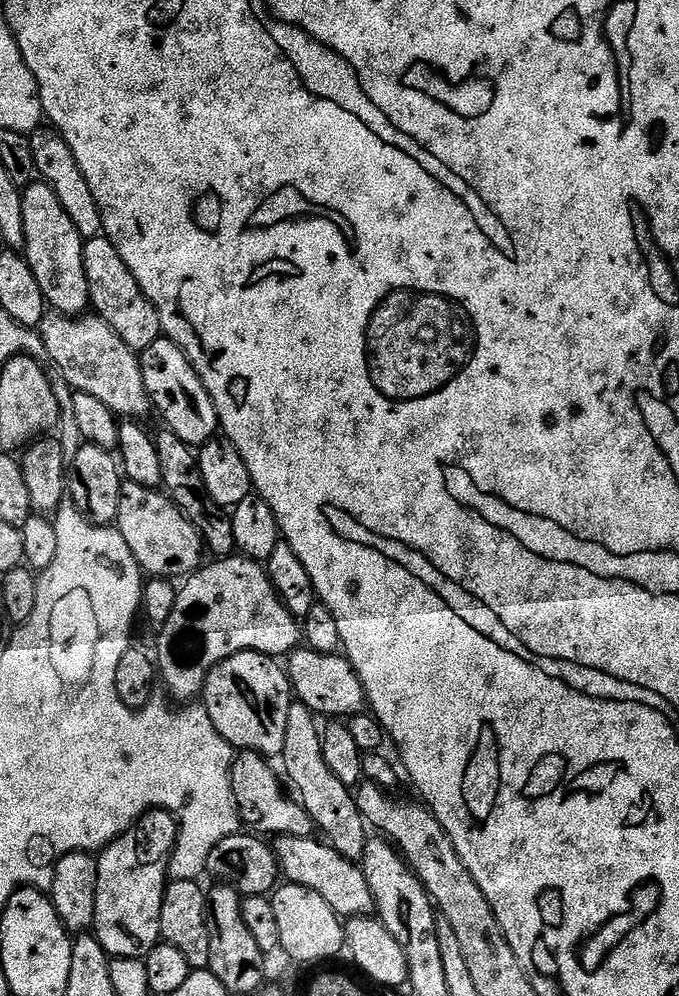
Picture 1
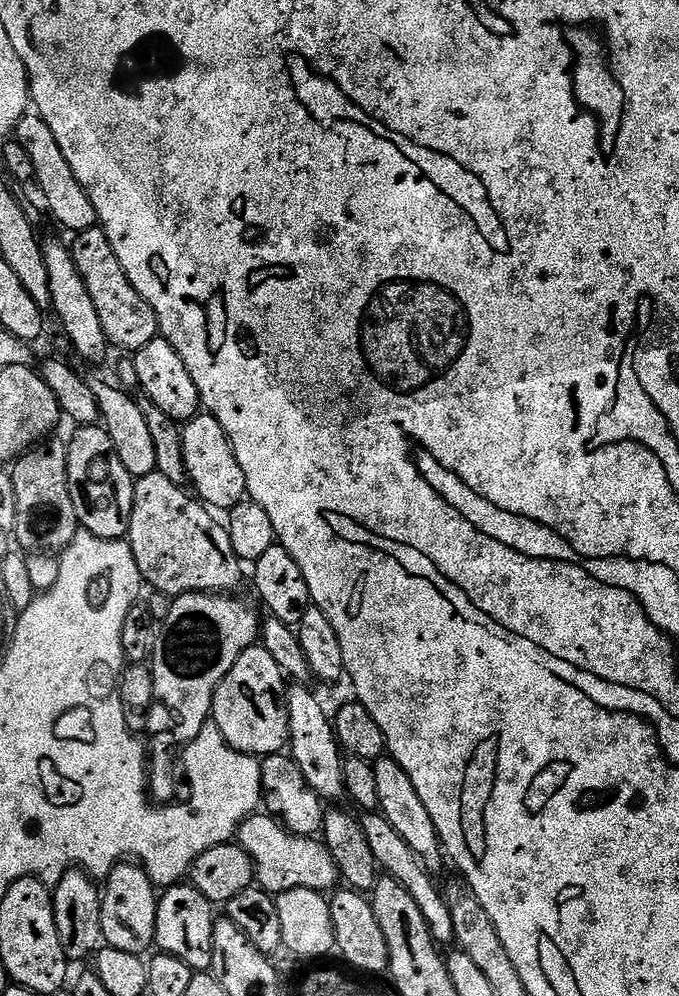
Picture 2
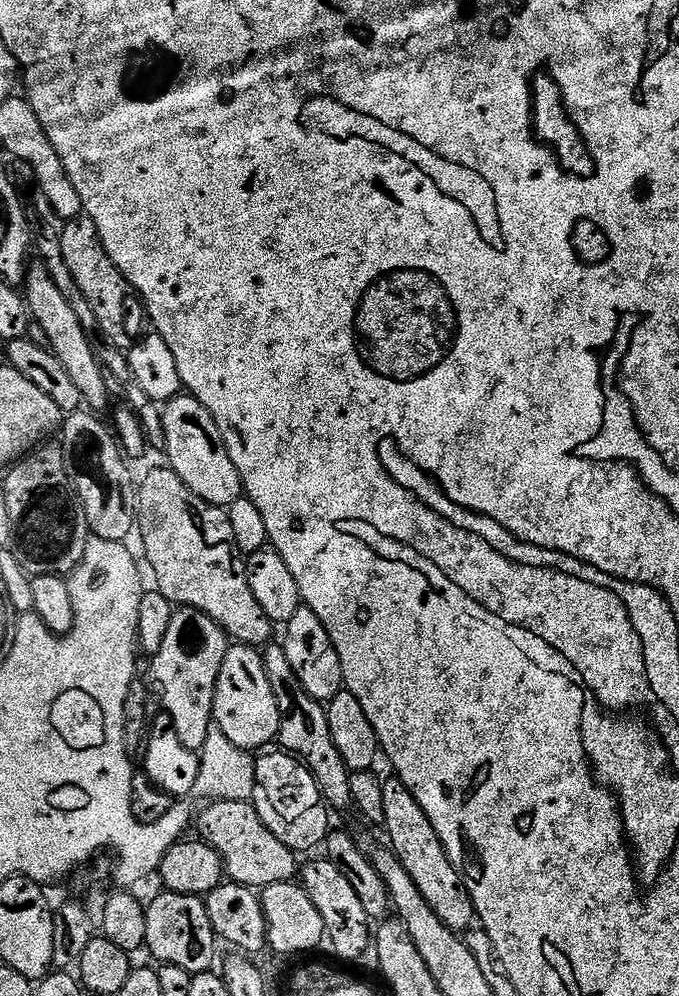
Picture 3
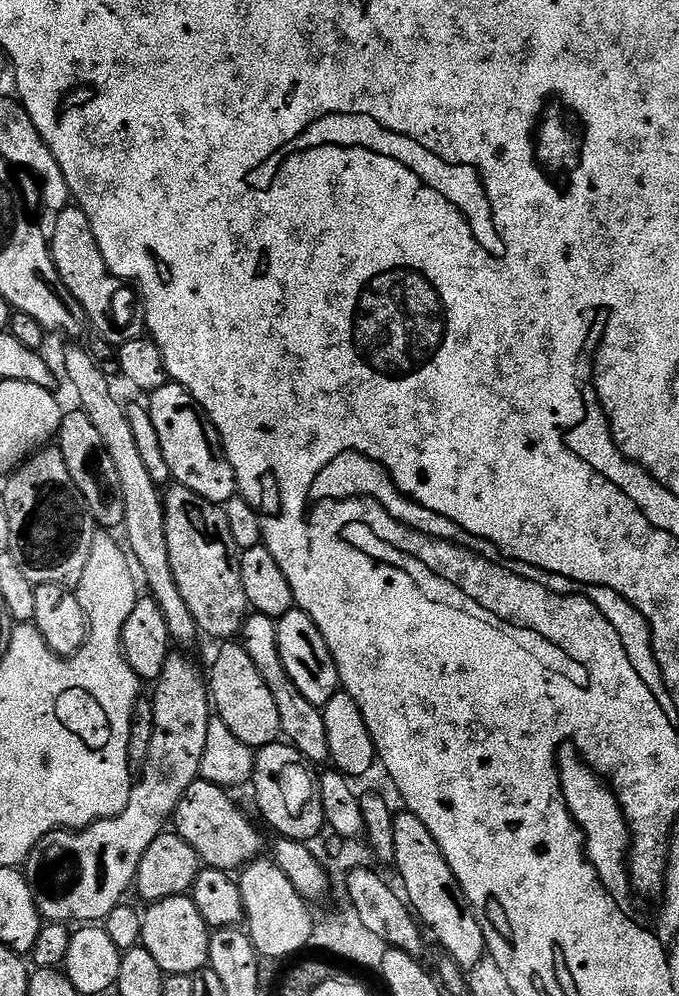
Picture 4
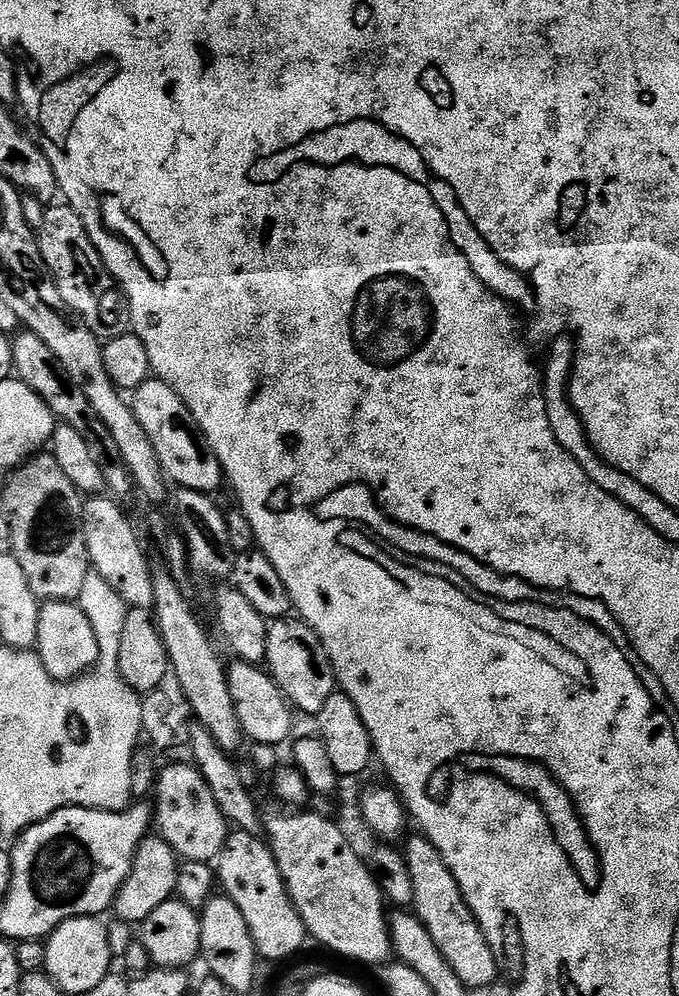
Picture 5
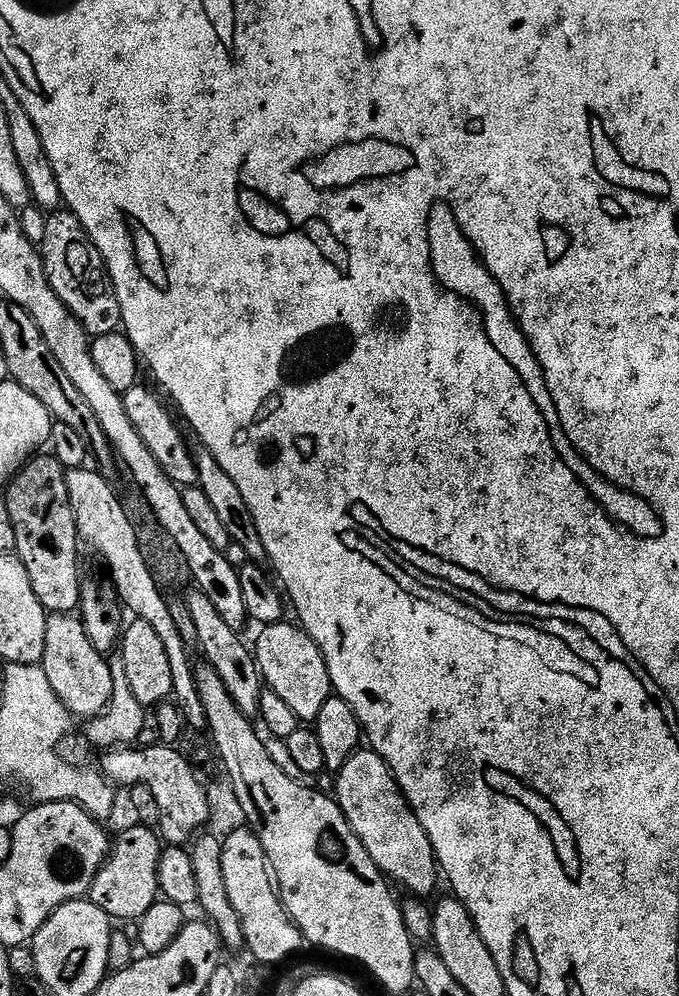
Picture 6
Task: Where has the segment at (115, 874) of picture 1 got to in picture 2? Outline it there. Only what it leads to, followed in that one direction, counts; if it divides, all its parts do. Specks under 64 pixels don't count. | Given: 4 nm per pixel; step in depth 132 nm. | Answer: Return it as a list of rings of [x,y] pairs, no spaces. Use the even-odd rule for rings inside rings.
[[[135,862],[117,864],[102,884],[101,934],[109,948],[137,954],[147,953],[156,938],[156,905],[158,889],[148,873]]]

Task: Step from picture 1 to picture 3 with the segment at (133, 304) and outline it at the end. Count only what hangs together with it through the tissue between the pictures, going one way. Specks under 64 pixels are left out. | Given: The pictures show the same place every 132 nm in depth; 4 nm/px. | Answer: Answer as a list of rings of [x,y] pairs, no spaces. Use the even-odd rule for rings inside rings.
[[[82,214],[61,227],[60,241],[62,258],[66,258],[66,266],[70,274],[74,274],[74,282],[78,282],[82,294],[86,294],[86,302],[90,302],[94,310],[94,318],[98,318],[99,335],[118,349],[131,348],[134,337],[128,333],[128,303],[134,300],[134,292],[122,270],[118,270],[110,254],[106,254],[106,246],[102,246],[102,238],[98,238],[98,226],[94,226],[89,216]]]

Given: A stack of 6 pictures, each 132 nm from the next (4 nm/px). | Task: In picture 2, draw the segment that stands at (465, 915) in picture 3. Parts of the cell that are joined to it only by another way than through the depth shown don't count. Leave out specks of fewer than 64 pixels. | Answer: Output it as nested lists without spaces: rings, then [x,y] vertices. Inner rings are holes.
[[[387,754],[376,760],[372,764],[372,769],[380,803],[379,815],[384,816],[386,822],[394,826],[394,830],[398,830],[398,834],[406,841],[406,846],[414,850],[416,857],[423,862],[429,872],[439,873],[439,868],[446,864],[442,855],[440,835],[434,826],[434,818],[430,818],[430,810],[422,806],[422,798],[418,798],[418,790],[414,790],[414,782],[410,782],[410,774],[406,774],[406,770],[402,770],[402,766],[398,766],[398,762]]]

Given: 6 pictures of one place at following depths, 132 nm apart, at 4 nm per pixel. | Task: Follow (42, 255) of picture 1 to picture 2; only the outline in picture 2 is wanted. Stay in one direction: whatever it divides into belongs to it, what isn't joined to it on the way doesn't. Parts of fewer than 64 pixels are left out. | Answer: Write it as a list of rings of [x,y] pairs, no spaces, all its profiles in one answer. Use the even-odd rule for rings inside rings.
[[[46,240],[42,247],[49,273],[51,311],[56,312],[61,324],[59,326],[61,331],[74,344],[74,348],[78,352],[77,357],[80,360],[84,359],[92,364],[102,363],[107,352],[110,352],[110,345],[108,339],[105,338],[105,330],[102,329],[94,302],[91,301],[90,294],[87,293],[86,284],[83,282],[78,268],[74,266],[71,249],[54,240]]]

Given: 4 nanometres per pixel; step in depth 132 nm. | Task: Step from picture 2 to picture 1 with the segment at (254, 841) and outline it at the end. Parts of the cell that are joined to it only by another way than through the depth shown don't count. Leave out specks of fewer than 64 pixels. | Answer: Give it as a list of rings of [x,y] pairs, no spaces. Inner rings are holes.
[[[281,835],[275,842],[276,863],[280,865],[287,883],[301,884],[314,890],[314,894],[322,894],[322,898],[330,902],[341,918],[372,916],[375,913],[376,903],[370,894],[370,886],[366,886],[366,874],[360,869],[359,863],[342,858],[338,850],[316,838]]]

